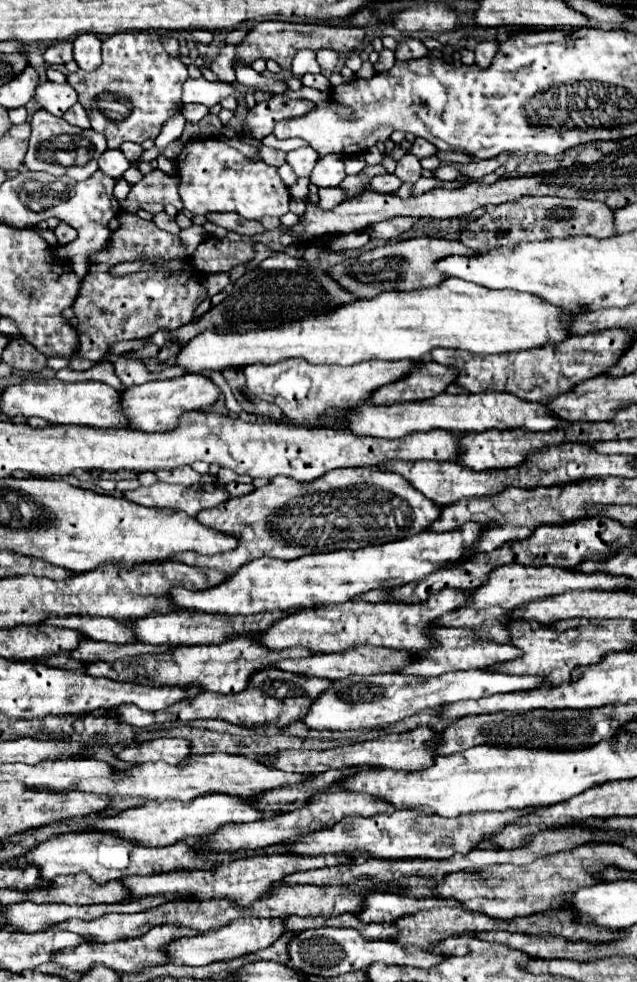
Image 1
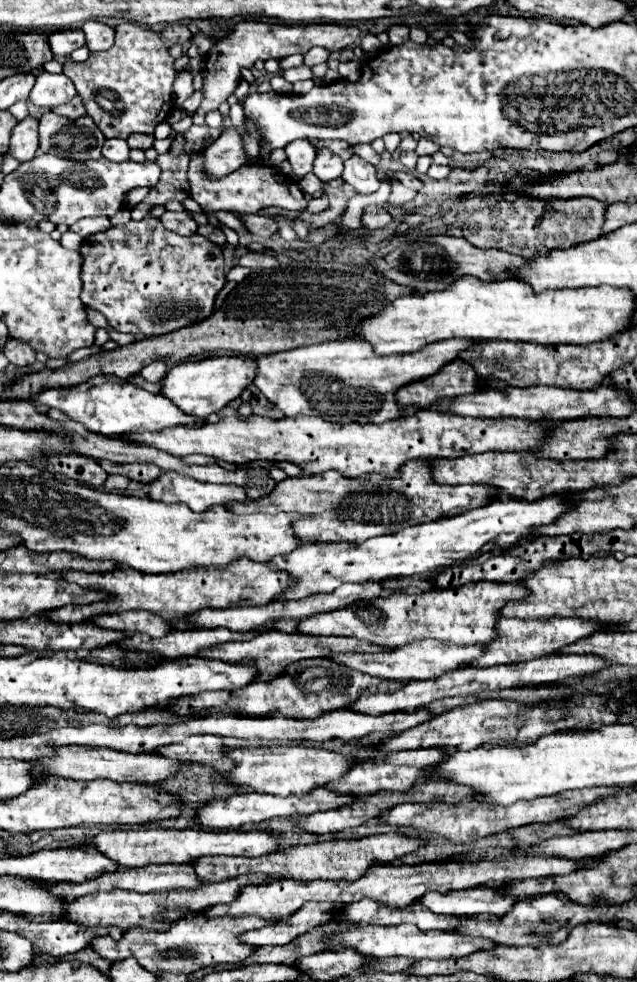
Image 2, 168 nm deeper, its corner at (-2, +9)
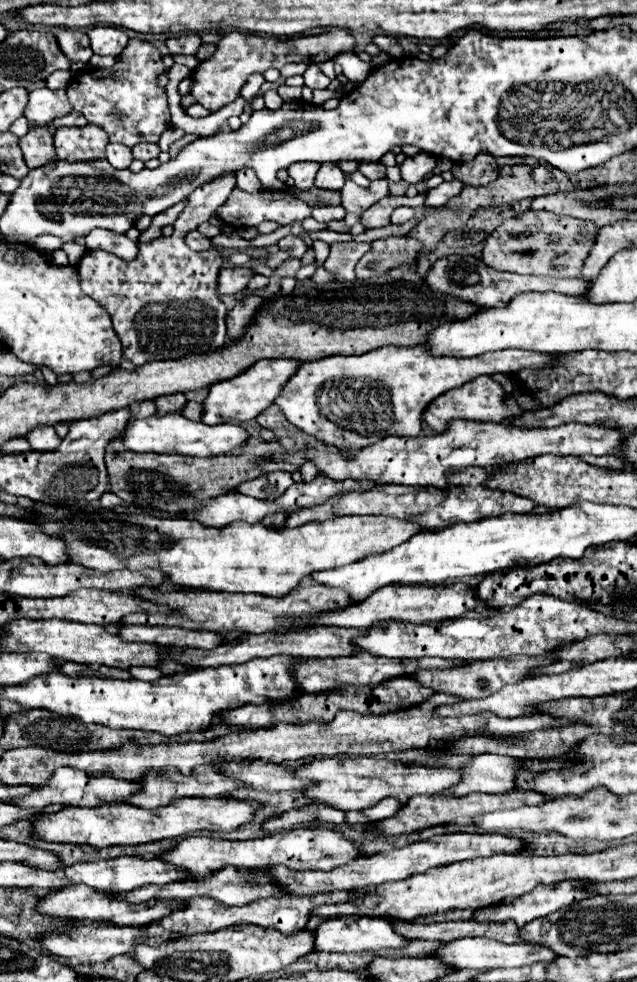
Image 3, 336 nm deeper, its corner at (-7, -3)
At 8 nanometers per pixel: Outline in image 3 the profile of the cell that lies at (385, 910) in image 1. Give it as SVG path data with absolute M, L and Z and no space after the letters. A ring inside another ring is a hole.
M560 882L558 884L540 884L536 886L532 892L514 898L512 902L502 902L502 904L494 904L494 906L486 906L486 908L478 908L474 910L472 920L476 922L516 922L518 928L522 928L526 922L536 920L536 918L544 918L552 912L556 912L562 906L572 904L574 900L582 900L588 898L590 894L580 892L580 884L584 882Z

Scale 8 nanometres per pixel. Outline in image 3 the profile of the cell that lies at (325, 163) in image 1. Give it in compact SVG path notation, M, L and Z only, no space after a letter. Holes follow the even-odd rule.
M322 164L322 168L316 174L316 186L326 190L342 190L344 172L338 164Z

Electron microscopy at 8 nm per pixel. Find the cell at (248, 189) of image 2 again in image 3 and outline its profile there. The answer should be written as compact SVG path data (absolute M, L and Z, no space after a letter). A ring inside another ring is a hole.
M234 190L230 194L230 198L216 210L216 214L222 218L224 224L228 226L234 226L234 228L248 228L248 226L258 226L260 222L266 220L274 220L282 226L286 224L292 224L292 222L302 222L304 218L308 218L312 212L312 208L300 200L298 196L294 196L292 192L284 192L284 190L278 190L278 192L268 192L268 190L260 190L256 194L250 194L250 192L244 192L244 190Z

